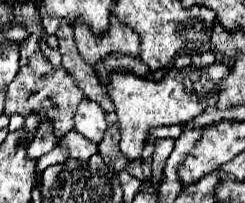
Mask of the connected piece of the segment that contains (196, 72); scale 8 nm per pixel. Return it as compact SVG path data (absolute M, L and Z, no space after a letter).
M212 63L206 67L182 67L168 69L162 81L150 81L144 77L136 77L132 71L116 71L110 73L110 81L106 85L108 95L114 101L114 111L120 123L120 151L134 161L140 157L148 131L160 125L184 125L198 113L204 113L206 105L216 105L222 79L228 75L228 65Z

